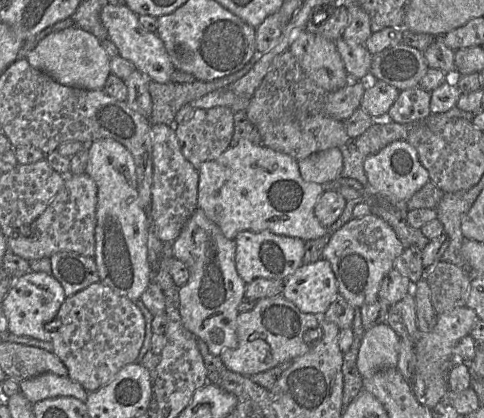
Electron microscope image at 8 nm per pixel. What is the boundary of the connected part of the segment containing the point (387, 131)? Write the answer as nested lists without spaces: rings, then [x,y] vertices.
[[[378,120],[360,136],[350,138],[345,145],[339,148],[343,160],[341,177],[355,179],[364,187],[368,187],[364,172],[366,158],[376,154],[394,141],[406,141],[412,125]]]

